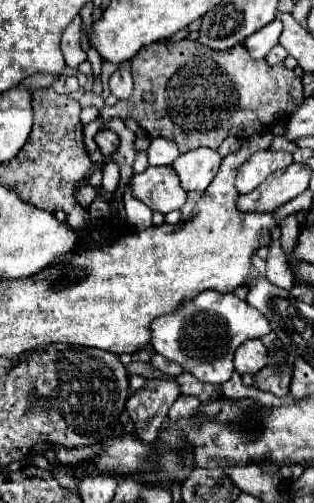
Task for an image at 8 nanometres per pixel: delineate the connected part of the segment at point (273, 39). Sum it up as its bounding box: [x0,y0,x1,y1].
[244,18,282,60]

